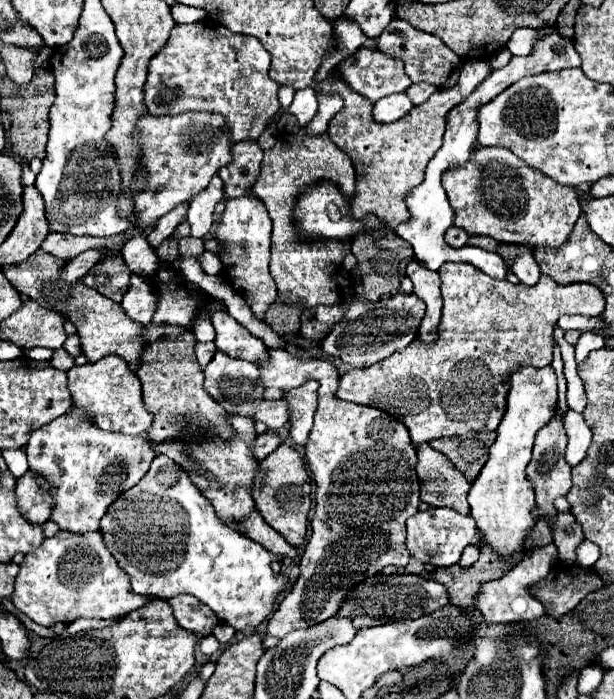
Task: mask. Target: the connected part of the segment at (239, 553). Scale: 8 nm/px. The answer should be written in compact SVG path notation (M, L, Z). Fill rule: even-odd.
M156 456L146 476L108 508L100 522L100 532L120 568L124 568L130 576L130 584L136 594L162 600L170 600L178 594L192 594L210 606L222 622L236 630L258 628L274 610L278 596L292 588L288 576L280 576L270 568L270 562L278 560L278 556L224 524L212 510L208 498L200 494L188 474L168 456Z

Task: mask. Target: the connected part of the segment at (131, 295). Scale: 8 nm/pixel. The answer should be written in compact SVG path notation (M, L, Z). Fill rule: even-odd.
M132 274L130 284L132 286L124 294L122 308L130 318L134 318L134 322L142 322L146 326L156 312L156 290L146 276L138 274Z

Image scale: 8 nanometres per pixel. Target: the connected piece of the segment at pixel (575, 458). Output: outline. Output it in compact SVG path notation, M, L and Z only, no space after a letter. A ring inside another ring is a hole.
M572 410L566 412L564 424L568 430L568 448L566 448L566 460L570 466L576 466L578 462L584 460L586 450L590 446L592 434L588 430L588 424L584 422L582 414L576 414Z

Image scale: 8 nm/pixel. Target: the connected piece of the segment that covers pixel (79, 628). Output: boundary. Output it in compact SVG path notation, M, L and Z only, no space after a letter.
M78 618L71 622L70 624L67 624L66 632L70 636L75 636L80 634L80 632L84 632L84 630L92 630L92 628L104 628L104 626L110 626L110 624L114 624L116 620L118 620L118 618L113 620Z

